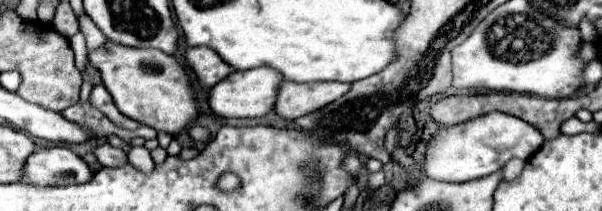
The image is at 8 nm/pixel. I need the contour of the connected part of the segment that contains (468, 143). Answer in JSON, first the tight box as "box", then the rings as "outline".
{"box":[423,111,545,183],"outline":[[[495,111],[495,113],[481,115],[473,121],[465,121],[465,123],[439,131],[429,143],[423,171],[427,177],[435,181],[465,183],[465,181],[473,181],[479,177],[487,177],[503,169],[505,163],[511,159],[527,161],[533,153],[539,151],[543,141],[545,139],[537,131],[537,127],[529,125],[527,121],[519,117]]]}

